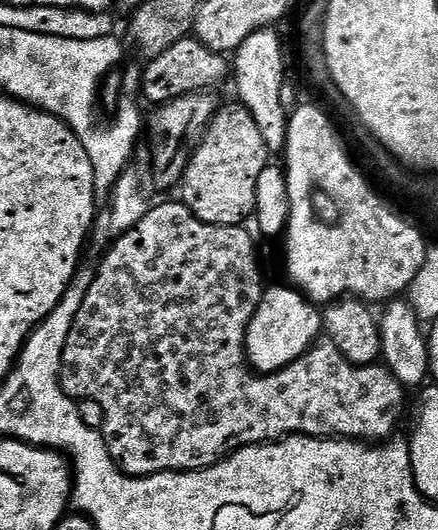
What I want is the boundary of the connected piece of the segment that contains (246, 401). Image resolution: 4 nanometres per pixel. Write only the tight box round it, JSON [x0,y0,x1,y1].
[59,202,405,476]

